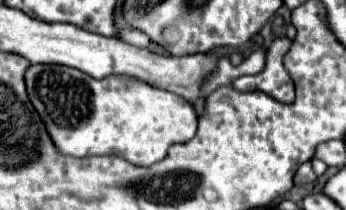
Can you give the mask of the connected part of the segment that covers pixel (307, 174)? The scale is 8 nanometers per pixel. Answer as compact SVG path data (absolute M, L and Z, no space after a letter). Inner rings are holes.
M303 163L303 165L297 169L297 173L295 173L295 185L311 183L311 181L315 181L315 179L317 179L317 175L313 173L311 163Z

